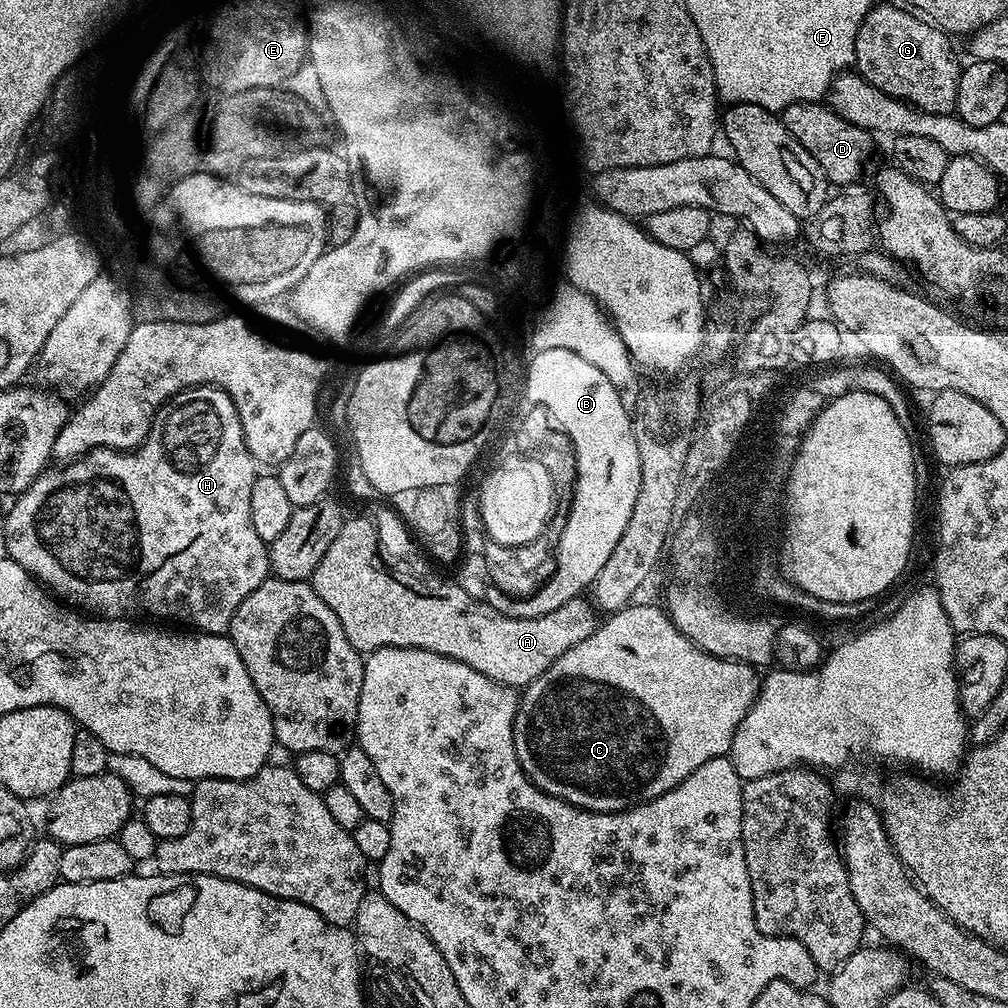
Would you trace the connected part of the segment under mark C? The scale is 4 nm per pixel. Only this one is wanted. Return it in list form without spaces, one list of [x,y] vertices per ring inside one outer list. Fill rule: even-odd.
[[[633,602],[621,612],[613,612],[608,620],[601,623],[586,638],[586,642],[578,642],[578,646],[570,646],[554,666],[550,666],[542,675],[527,688],[523,689],[520,696],[520,705],[516,708],[516,721],[514,722],[514,750],[522,770],[528,775],[528,780],[538,790],[542,790],[547,796],[558,798],[567,804],[573,804],[587,812],[624,812],[639,804],[650,802],[670,790],[674,790],[698,766],[710,762],[719,756],[728,756],[732,751],[734,734],[746,718],[750,706],[760,694],[761,677],[756,677],[757,669],[751,664],[744,664],[740,660],[723,660],[717,656],[711,656],[709,652],[702,651],[694,642],[690,642],[672,624],[667,611],[663,607],[655,608],[652,604],[640,604]]]

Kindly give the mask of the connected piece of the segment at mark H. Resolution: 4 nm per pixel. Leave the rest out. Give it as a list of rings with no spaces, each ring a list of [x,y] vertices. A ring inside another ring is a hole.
[[[219,390],[209,393],[209,396],[196,396],[193,400],[181,399],[161,408],[152,420],[144,443],[131,454],[121,454],[115,450],[97,450],[63,466],[56,466],[56,469],[53,467],[39,476],[25,492],[19,493],[13,499],[16,501],[4,520],[4,544],[8,547],[7,555],[11,560],[18,562],[18,566],[35,576],[45,589],[51,590],[61,601],[85,613],[95,614],[113,622],[136,622],[139,621],[136,620],[139,616],[153,616],[156,619],[153,621],[156,622],[173,620],[176,624],[189,624],[192,627],[189,629],[200,634],[225,635],[228,627],[232,625],[238,606],[242,606],[242,602],[246,602],[246,598],[250,598],[250,594],[254,594],[254,590],[258,590],[258,586],[262,586],[262,582],[269,579],[269,545],[265,544],[262,538],[258,538],[254,531],[254,522],[250,522],[250,490],[258,475],[258,465],[248,453],[236,407],[226,393]]]

